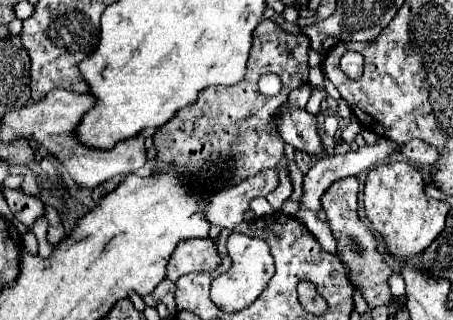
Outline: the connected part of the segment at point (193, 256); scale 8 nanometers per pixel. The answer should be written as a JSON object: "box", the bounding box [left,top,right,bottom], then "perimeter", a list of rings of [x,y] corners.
{"box":[167,237,221,283],"perimeter":[[[211,237],[207,239],[187,239],[177,245],[173,259],[167,267],[167,279],[173,283],[193,271],[213,271],[221,263],[221,255]]]}

